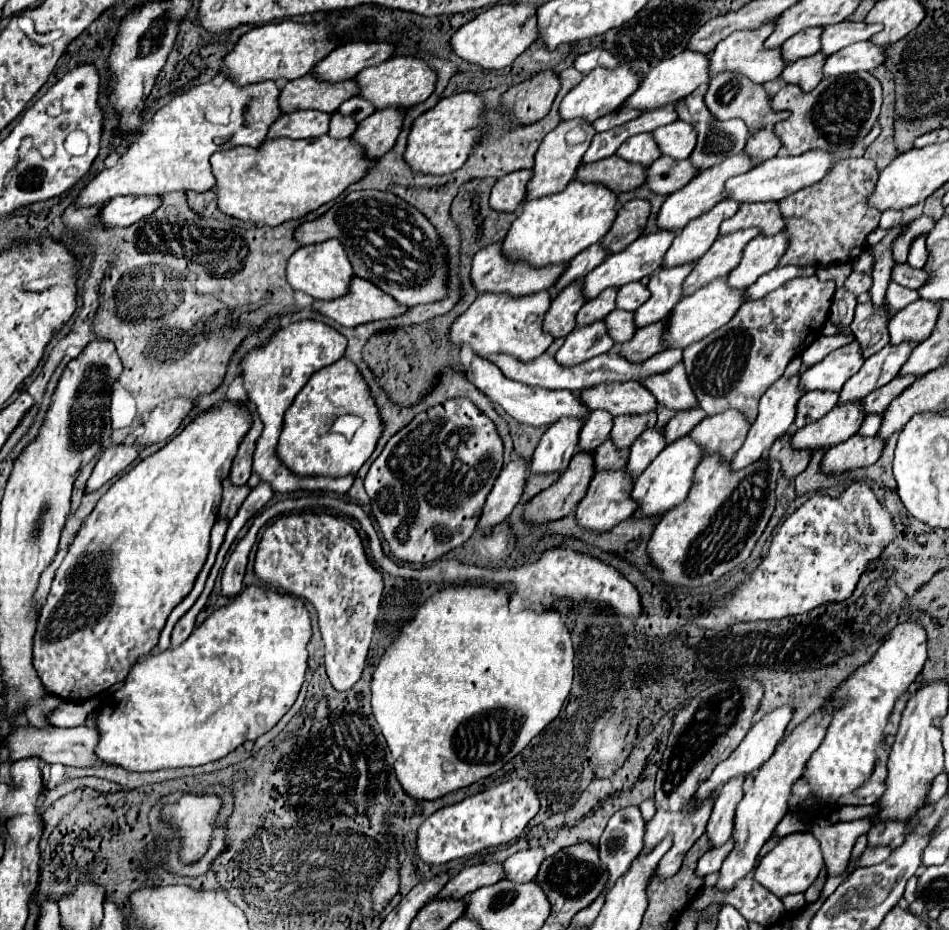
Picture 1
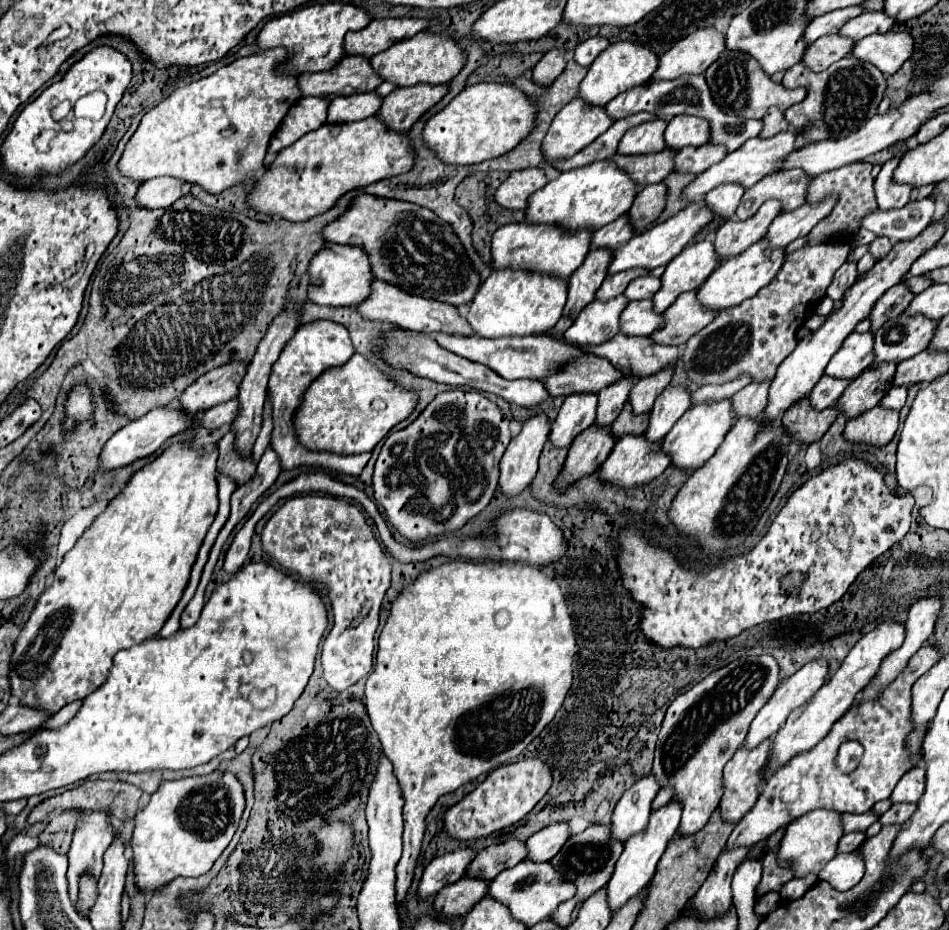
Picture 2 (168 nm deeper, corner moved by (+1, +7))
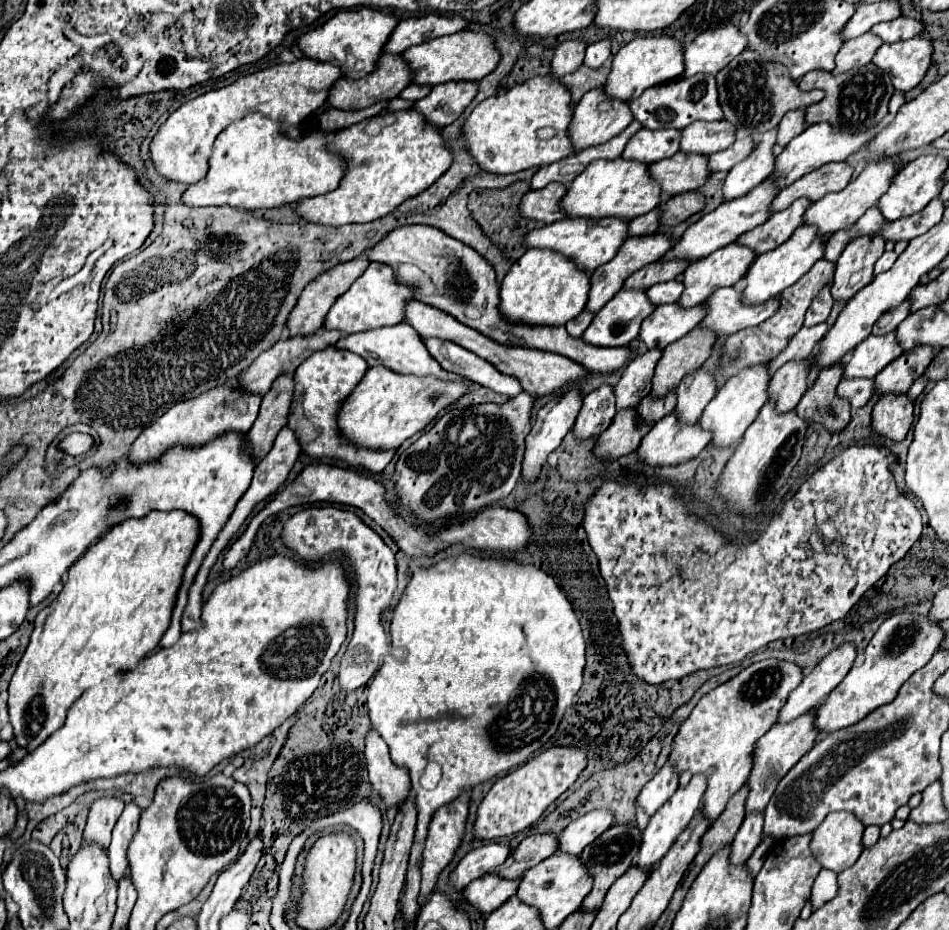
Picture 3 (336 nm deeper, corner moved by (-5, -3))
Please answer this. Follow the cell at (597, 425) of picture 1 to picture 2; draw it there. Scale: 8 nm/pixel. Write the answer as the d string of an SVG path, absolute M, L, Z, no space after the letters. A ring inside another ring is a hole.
M625 377L621 381L617 381L615 385L607 387L607 389L601 389L597 395L599 395L599 403L597 403L597 417L595 417L595 425L597 427L609 427L619 411L623 409L625 401L627 401L627 395L633 387L635 379L633 377Z

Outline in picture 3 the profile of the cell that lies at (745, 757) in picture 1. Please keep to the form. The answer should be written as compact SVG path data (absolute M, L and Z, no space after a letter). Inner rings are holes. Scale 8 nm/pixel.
M843 643L835 647L831 653L827 653L825 659L819 661L819 665L813 671L809 671L805 679L799 683L799 687L789 695L787 705L779 713L779 721L787 723L807 713L809 709L819 707L849 673L855 657L855 643Z

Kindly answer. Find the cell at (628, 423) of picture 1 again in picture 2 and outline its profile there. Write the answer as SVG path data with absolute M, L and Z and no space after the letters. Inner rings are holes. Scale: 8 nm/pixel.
M673 367L663 369L661 373L653 375L653 377L643 377L637 381L637 385L633 385L631 393L629 393L629 403L633 407L635 415L643 415L649 413L655 399L661 395L661 391L669 385L673 377Z

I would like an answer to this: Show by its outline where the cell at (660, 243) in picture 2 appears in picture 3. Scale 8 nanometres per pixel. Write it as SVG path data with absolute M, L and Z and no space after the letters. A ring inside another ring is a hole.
M763 181L763 183L759 183L759 187L755 187L751 193L747 193L747 197L743 195L739 199L721 203L715 211L703 215L695 225L691 225L683 233L681 241L665 255L665 259L677 257L677 259L691 259L691 261L695 261L699 257L711 255L719 247L725 247L725 245L737 241L739 235L751 231L753 227L765 223L771 217L771 199L775 197L775 193L779 193L779 191L775 191L775 187L767 187L767 183Z

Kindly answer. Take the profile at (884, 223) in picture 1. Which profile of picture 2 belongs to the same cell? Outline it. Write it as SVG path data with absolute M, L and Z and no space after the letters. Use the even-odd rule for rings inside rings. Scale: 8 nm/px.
M897 157L885 161L877 179L875 179L875 197L877 197L881 211L901 209L903 205L907 205L909 195L911 195L909 185L895 185L891 181L891 175L893 175L893 169L897 167L897 161L899 161Z

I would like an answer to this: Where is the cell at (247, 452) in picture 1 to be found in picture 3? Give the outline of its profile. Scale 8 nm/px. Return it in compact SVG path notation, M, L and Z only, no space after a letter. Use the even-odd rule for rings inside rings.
M359 255L357 259L351 259L347 263L341 263L339 267L335 267L335 271L327 271L327 275L319 275L319 279L315 279L315 283L309 283L303 289L303 295L299 297L289 321L287 321L287 331L289 335L309 335L313 333L317 327L323 325L323 319L327 315L327 311L331 309L331 303L343 295L343 291L347 291L347 287L351 287L351 283L367 269L367 263L371 263L367 259L367 255Z

